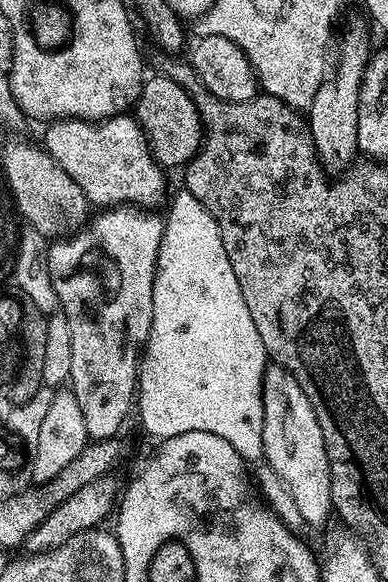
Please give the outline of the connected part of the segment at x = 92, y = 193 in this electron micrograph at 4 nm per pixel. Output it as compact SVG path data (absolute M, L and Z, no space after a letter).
M128 113L117 114L100 122L85 122L81 118L58 118L50 121L45 130L44 149L56 160L59 168L79 184L89 203L97 208L112 208L114 206L130 205L136 208L157 208L161 197L165 194L165 174L149 150L145 133L141 131L136 117Z

